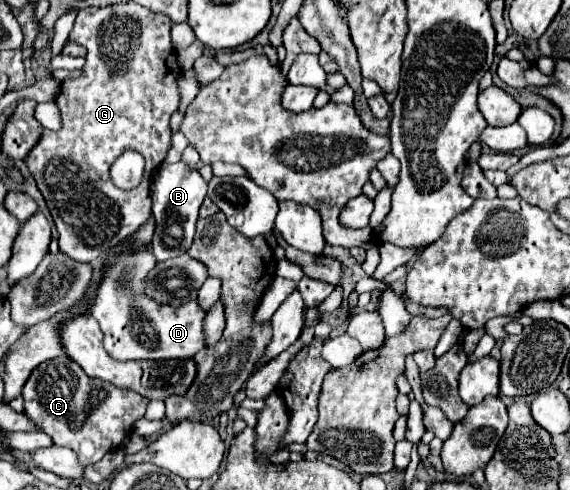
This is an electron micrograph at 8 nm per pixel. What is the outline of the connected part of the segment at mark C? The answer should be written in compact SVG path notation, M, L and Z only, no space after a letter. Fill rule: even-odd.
M65 355L39 363L29 375L21 395L25 415L37 423L37 429L47 433L55 445L73 449L81 465L97 463L105 453L119 449L149 403L149 399L129 389L119 389L101 379L87 377L85 371Z

